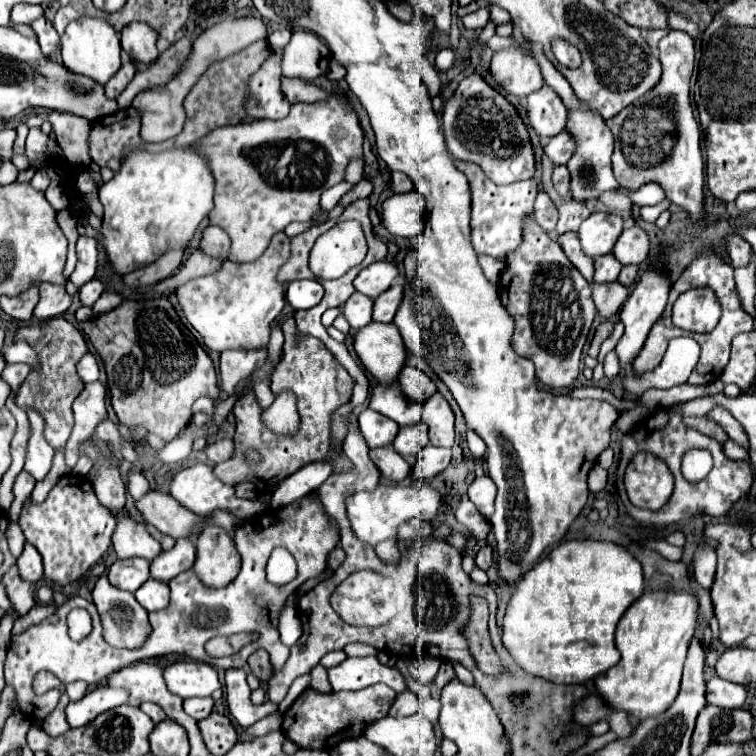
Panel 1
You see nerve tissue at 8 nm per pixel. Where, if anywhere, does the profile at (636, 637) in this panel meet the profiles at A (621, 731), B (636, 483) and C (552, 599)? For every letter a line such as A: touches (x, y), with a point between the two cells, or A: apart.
A: touches (626, 713)
B: apart
C: touches (614, 634)

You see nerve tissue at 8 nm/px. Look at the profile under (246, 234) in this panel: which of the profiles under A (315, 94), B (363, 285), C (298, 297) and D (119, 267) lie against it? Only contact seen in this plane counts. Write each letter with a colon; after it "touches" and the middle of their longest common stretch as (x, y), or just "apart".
A: touches (310, 102)
B: apart
C: apart
D: touches (209, 174)

